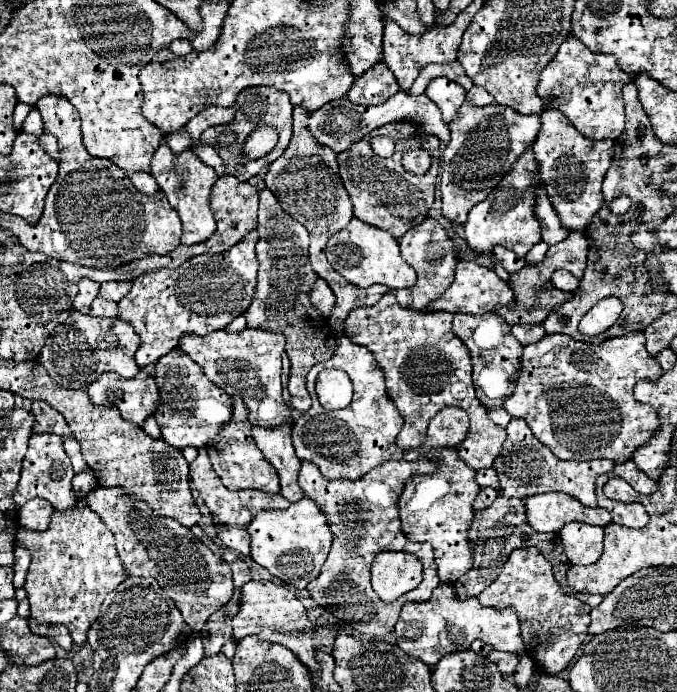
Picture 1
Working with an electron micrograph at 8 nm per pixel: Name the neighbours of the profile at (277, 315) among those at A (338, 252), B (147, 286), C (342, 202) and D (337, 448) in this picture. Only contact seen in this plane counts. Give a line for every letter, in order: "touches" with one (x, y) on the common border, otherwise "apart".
A: apart
B: touches (257, 270)
C: touches (300, 224)
D: touches (310, 370)

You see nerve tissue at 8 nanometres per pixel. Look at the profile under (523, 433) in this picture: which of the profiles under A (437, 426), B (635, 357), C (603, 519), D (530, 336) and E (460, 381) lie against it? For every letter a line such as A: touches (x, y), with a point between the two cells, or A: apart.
A: apart
B: touches (552, 452)
C: touches (566, 494)
D: apart
E: touches (501, 447)

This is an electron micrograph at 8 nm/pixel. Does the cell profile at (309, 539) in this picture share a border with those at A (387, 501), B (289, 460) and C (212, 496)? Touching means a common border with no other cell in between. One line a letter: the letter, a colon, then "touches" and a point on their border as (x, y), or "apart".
A: touches (330, 532)
B: touches (299, 500)
C: touches (266, 509)

